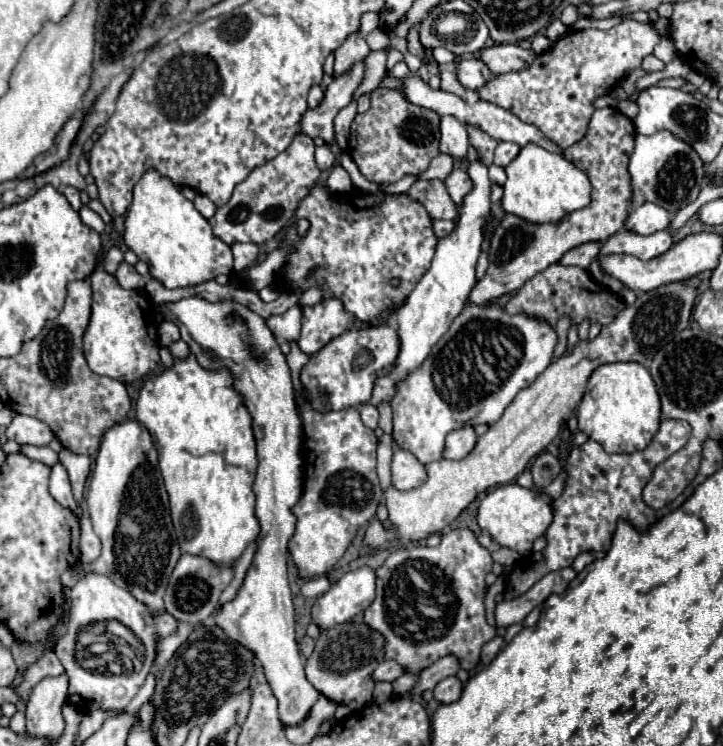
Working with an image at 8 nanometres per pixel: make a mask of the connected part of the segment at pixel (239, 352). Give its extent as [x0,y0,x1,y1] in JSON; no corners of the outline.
[162,297,320,727]

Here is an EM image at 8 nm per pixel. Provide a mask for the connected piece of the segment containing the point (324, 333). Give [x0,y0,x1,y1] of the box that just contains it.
[298,297,356,355]

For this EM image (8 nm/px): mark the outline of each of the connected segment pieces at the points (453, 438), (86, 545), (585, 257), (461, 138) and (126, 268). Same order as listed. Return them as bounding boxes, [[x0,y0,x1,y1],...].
[[444,425,478,459],[80,515,102,561],[558,243,600,269],[440,115,468,159],[116,263,144,289]]

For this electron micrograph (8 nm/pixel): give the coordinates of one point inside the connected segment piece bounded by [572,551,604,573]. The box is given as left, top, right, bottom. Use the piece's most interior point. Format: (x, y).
(583, 559)

